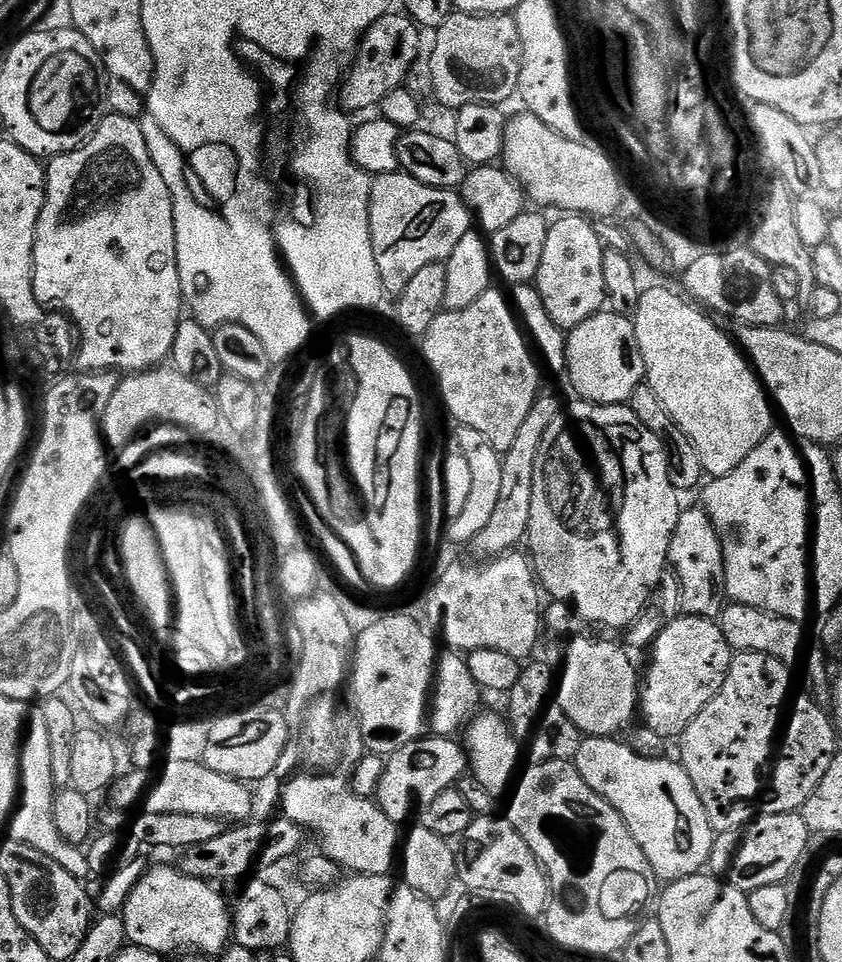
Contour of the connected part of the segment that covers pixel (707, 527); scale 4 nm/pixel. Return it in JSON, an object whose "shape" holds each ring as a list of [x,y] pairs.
{"shape":[[[685,507],[681,511],[678,526],[674,526],[668,551],[670,571],[676,576],[681,590],[680,612],[683,615],[716,620],[724,609],[726,597],[723,550],[721,536],[703,508]]]}

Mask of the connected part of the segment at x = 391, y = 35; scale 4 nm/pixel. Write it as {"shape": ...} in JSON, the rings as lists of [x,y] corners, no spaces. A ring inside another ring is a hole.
{"shape":[[[393,10],[388,15],[378,18],[370,30],[364,32],[360,47],[347,69],[338,92],[338,104],[343,111],[355,114],[359,108],[375,109],[390,94],[390,90],[405,87],[408,75],[420,56],[421,29],[411,16],[400,10]]]}

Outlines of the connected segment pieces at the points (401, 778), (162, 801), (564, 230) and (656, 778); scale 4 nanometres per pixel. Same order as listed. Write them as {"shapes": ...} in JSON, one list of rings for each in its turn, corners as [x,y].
{"shapes":[[[[425,736],[422,740],[402,746],[402,750],[385,759],[382,780],[378,782],[374,802],[380,807],[382,814],[390,818],[390,822],[404,826],[407,820],[415,821],[424,808],[430,806],[434,798],[438,798],[438,794],[456,787],[467,768],[467,755],[455,739]]],[[[169,759],[153,776],[139,770],[129,773],[129,776],[121,775],[110,789],[112,804],[116,808],[139,809],[144,800],[143,811],[150,814],[198,814],[198,818],[225,822],[244,822],[251,817],[251,787],[245,781],[210,770],[201,761]]],[[[564,214],[559,218],[561,220],[553,219],[548,225],[542,266],[538,266],[534,283],[546,302],[550,318],[560,328],[571,330],[605,307],[606,281],[602,275],[602,258],[606,246],[600,240],[597,225],[589,217]]],[[[610,736],[581,739],[574,763],[582,782],[618,810],[657,878],[671,882],[703,873],[712,853],[714,833],[706,806],[702,806],[684,765],[675,759],[642,758],[627,743],[620,742]]]]}

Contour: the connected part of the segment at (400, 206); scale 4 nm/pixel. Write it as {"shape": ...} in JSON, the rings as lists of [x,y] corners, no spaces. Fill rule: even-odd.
{"shape":[[[399,170],[375,177],[371,186],[368,217],[374,262],[378,262],[385,293],[399,298],[418,270],[447,261],[454,246],[462,242],[467,232],[473,231],[474,217],[459,191],[426,186],[418,182],[418,178],[410,178],[410,174]]]}

